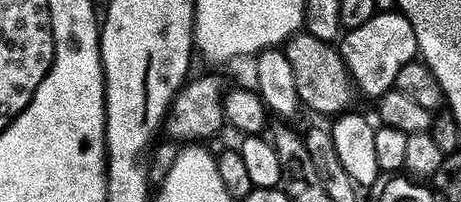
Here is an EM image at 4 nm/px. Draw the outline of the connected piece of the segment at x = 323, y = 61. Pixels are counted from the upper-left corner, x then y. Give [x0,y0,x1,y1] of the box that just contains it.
[286,32,358,116]

